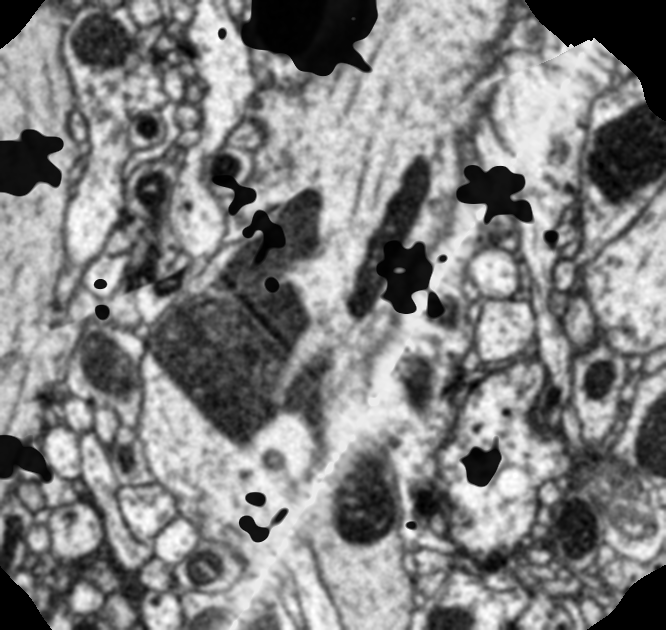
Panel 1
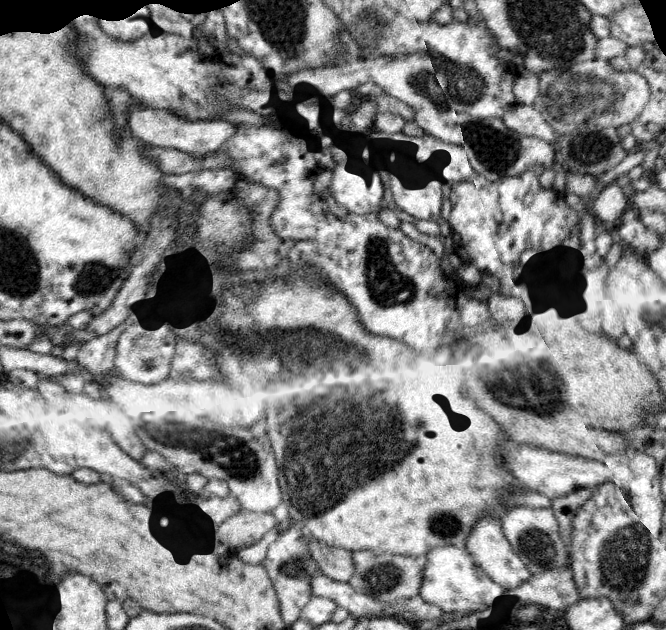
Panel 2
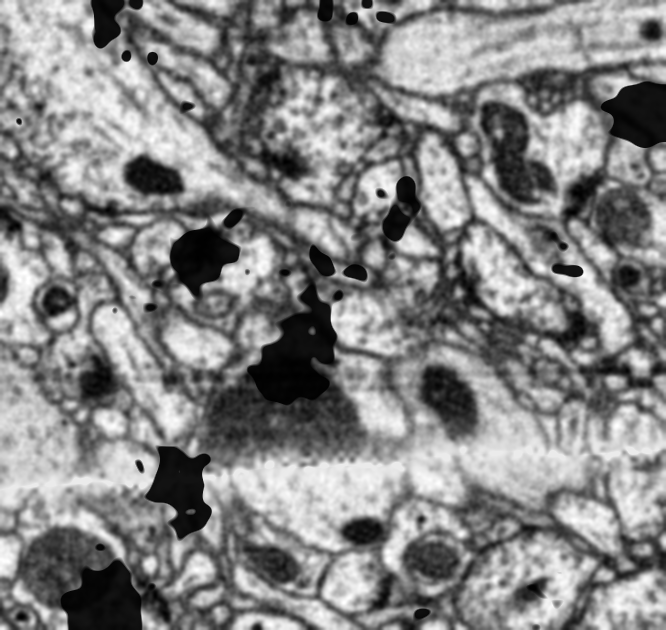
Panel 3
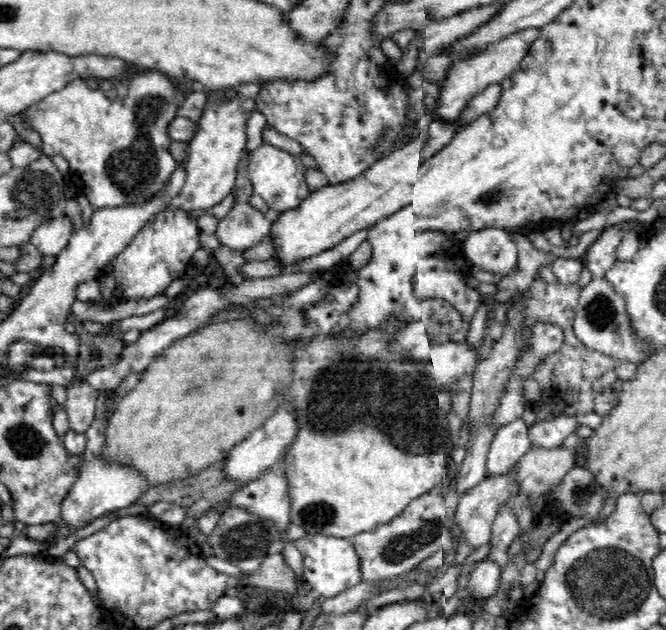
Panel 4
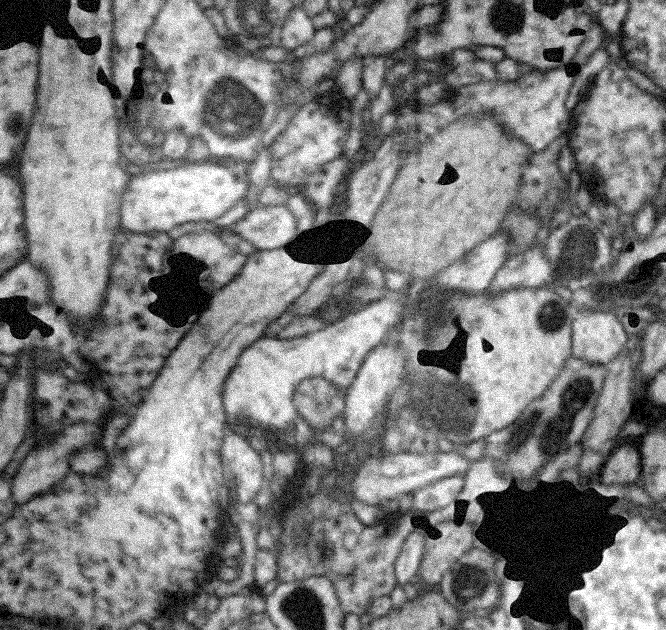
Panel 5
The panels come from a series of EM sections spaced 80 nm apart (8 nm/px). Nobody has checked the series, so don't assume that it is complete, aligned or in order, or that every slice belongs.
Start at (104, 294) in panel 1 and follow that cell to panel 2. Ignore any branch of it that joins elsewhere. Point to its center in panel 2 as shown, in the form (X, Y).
(218, 510)

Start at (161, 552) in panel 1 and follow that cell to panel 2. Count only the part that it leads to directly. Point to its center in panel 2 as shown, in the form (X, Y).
(489, 549)

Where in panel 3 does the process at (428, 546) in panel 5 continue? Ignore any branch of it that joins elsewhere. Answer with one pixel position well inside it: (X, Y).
(124, 460)

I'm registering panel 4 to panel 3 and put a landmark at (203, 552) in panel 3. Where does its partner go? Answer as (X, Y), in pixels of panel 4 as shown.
(474, 568)

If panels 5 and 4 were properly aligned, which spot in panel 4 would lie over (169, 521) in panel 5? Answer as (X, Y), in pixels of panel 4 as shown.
(539, 173)

